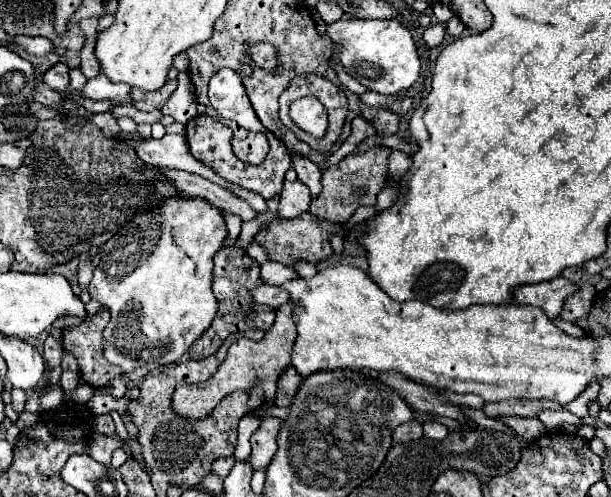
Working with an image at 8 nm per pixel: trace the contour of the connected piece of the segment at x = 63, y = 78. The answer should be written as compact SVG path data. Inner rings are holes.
M54 64L54 68L52 68L52 70L44 72L42 80L44 80L44 84L46 84L48 88L52 88L52 90L56 90L56 92L60 92L60 94L64 94L64 90L66 90L66 88L68 88L68 84L70 84L68 68L64 68L64 64Z

